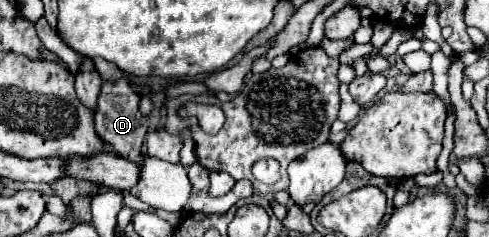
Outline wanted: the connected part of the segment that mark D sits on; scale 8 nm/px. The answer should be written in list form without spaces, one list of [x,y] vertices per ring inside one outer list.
[[[120,77],[116,81],[106,81],[100,91],[100,111],[96,109],[94,121],[96,121],[98,135],[102,135],[102,139],[108,145],[112,145],[118,155],[122,155],[130,161],[136,161],[140,165],[146,159],[146,155],[142,153],[142,141],[146,137],[150,119],[140,113],[138,101],[140,101],[140,97],[136,95],[136,91],[130,87],[130,83],[124,77]]]

